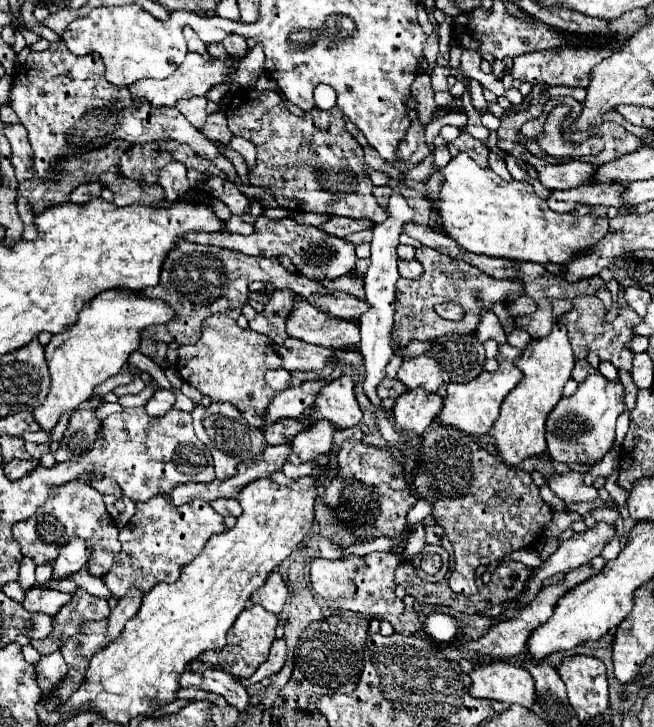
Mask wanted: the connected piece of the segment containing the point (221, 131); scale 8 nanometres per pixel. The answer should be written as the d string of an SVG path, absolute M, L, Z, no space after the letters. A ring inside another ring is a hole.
M218 110L214 114L208 114L208 120L206 124L200 128L200 132L212 140L212 142L218 142L220 146L230 146L230 138L232 138L232 132L228 130L226 126L226 114L224 110Z

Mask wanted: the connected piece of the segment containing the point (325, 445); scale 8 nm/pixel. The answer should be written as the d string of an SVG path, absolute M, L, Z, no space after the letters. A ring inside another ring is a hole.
M320 420L314 426L308 426L292 442L292 452L298 454L302 462L314 460L322 452L330 452L334 446L334 428L328 420Z

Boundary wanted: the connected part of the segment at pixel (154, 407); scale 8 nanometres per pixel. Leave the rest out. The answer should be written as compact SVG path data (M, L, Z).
M160 388L160 390L148 400L146 412L148 412L150 416L164 416L164 414L168 414L168 412L172 410L174 402L176 402L176 394L174 394L172 390Z

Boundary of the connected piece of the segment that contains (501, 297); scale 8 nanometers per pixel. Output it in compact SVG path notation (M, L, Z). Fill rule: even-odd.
M420 246L416 248L416 260L424 266L424 272L420 278L416 280L408 280L408 278L398 278L396 282L396 338L392 338L392 348L402 348L408 346L414 340L420 342L432 342L434 338L448 334L448 332L456 332L456 334L474 334L480 318L482 318L482 308L484 310L492 310L492 306L496 302L500 304L510 304L516 298L524 296L524 288L520 284L520 280L512 280L512 278L490 278L488 274L476 270L474 266L464 264L462 260L444 256L428 246ZM480 290L482 298L474 298L474 292ZM444 300L460 300L460 304L464 306L464 318L460 322L450 322L450 320L442 320L436 312L434 312L434 304L440 304Z

